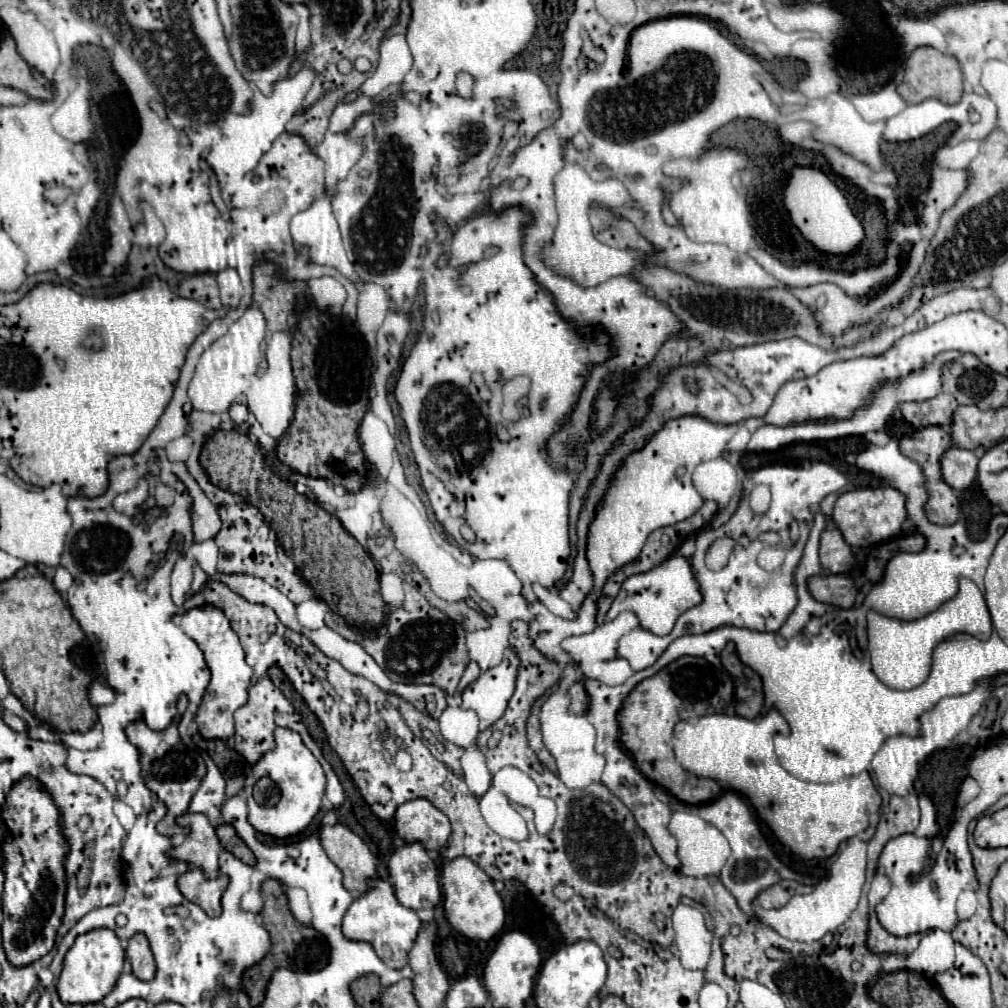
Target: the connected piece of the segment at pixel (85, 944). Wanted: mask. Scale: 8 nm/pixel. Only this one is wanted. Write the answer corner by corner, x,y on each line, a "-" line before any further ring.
94,929
80,935
72,949
64,957
64,969
56,983
58,997
62,1003
98,1003
102,1001
114,987
118,975
124,967
124,947
120,939
110,929

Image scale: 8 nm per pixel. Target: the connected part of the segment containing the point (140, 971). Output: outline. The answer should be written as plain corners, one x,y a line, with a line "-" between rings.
136,933
128,939
128,947
126,947
126,959
132,965
132,973
140,979
140,981
152,981
154,973
156,973
156,963
148,945
148,939
142,933

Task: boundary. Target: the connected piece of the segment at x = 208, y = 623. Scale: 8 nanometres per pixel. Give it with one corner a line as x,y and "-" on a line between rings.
202,605
188,609
186,613
176,613
172,621
188,635
192,637
198,647
204,653
204,659
208,663
208,669
212,673
210,685
204,693
204,699
196,713
196,725
204,739
228,739
234,735
234,717
232,713
242,707
248,701
248,685
252,679
252,667
246,663
246,655
240,647
238,635
230,627
230,621
226,619
224,611
216,605

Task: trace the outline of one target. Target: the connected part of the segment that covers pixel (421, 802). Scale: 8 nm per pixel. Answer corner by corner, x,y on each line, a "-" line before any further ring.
414,799
400,805
394,815
394,829
402,841
418,841
428,851
438,851
450,837
448,817
428,799

